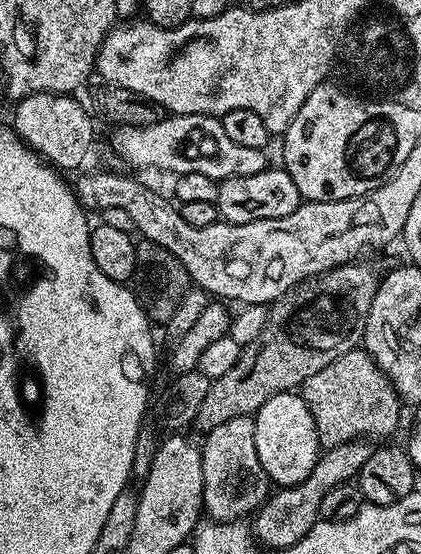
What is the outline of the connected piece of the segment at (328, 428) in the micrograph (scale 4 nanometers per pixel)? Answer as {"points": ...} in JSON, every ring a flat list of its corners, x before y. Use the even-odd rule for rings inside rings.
{"points":[[359,348,336,356,332,364,320,368,304,380,300,387,302,399,316,420,319,447,340,446,355,440,386,440,402,418,404,403,394,390,394,385,384,376,373,356]]}

